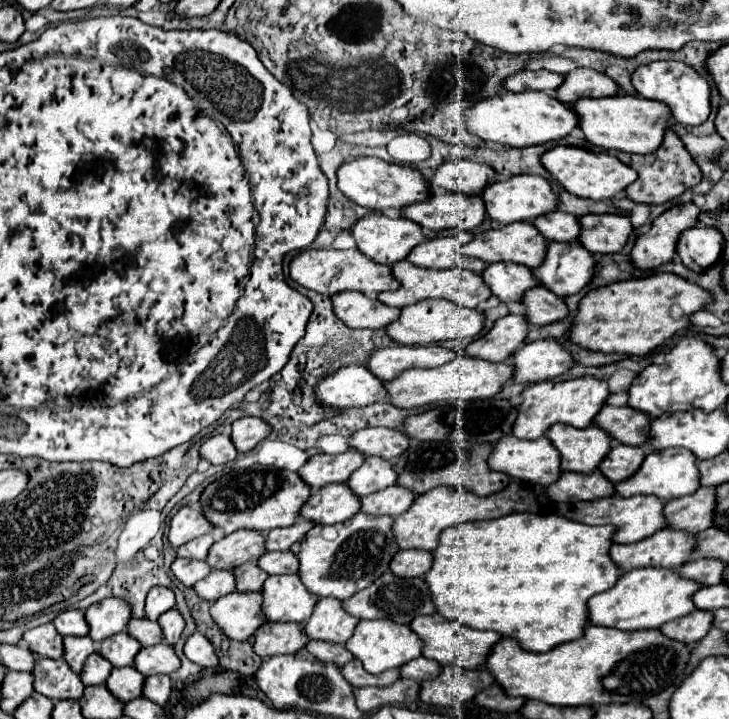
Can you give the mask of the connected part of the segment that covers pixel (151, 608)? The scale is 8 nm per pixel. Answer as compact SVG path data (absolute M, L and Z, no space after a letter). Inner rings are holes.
M154 586L146 598L146 616L150 620L156 620L162 612L170 610L174 606L174 602L176 602L176 598L174 598L174 592L170 588Z

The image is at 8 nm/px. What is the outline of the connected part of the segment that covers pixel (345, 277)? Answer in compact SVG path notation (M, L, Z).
M306 248L292 258L290 278L296 284L300 284L308 290L314 290L318 294L326 294L326 296L332 296L342 290L356 290L356 292L372 296L372 294L380 294L380 292L398 288L398 280L392 276L388 266L372 262L370 258L360 254L356 248L354 250L312 250L312 248Z

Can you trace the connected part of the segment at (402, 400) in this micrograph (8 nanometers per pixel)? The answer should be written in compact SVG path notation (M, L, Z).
M466 354L458 356L456 360L442 364L438 368L410 368L398 374L394 380L386 382L388 398L392 406L412 410L422 408L432 402L456 402L456 400L482 400L492 398L500 392L502 384L512 378L512 366L506 362L486 362L478 358L470 358Z

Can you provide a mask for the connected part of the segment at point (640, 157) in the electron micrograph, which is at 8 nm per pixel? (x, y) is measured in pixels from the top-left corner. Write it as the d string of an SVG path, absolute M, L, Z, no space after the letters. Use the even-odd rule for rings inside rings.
M668 128L664 134L664 142L662 146L652 152L652 154L628 154L628 152L614 152L614 156L618 160L622 160L624 164L628 164L630 168L634 168L640 178L636 182L632 182L624 192L632 202L638 204L666 204L672 198L678 198L684 190L696 186L702 178L700 168L694 164L692 156L688 154L688 150L684 148L682 140Z

